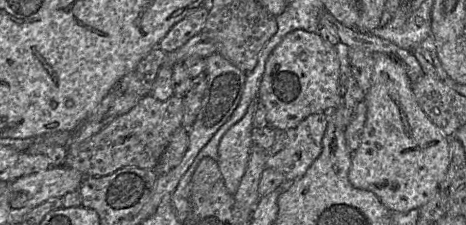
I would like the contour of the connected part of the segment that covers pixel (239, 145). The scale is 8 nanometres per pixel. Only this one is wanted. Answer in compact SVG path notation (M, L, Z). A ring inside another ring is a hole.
M258 100L252 101L244 116L221 138L218 145L218 166L224 184L234 195L245 173L252 142L252 120Z

